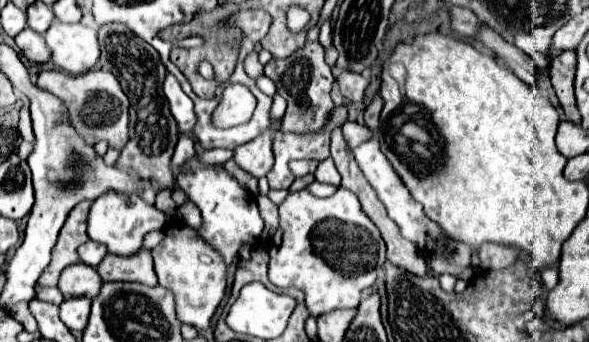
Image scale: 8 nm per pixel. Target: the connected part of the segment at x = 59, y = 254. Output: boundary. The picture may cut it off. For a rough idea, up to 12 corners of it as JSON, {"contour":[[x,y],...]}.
{"contour":[[93,200],[75,206],[61,228],[51,264],[39,284],[57,286],[59,274],[79,262],[77,248],[89,240]]}

